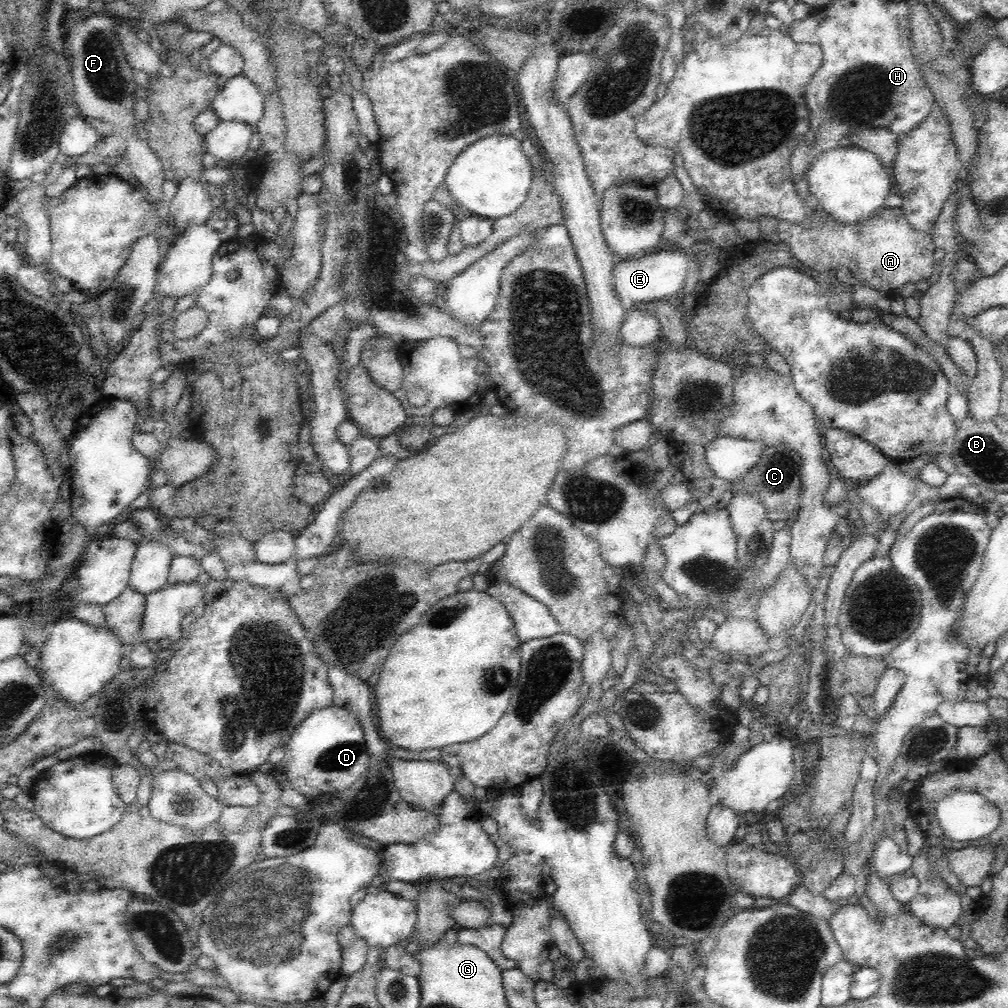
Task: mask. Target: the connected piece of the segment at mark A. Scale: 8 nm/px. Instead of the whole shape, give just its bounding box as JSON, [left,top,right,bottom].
[778,205,937,295]

